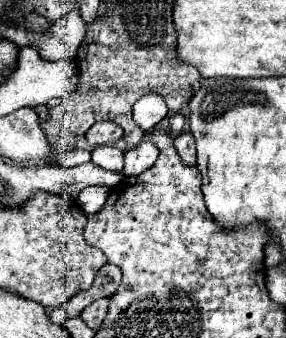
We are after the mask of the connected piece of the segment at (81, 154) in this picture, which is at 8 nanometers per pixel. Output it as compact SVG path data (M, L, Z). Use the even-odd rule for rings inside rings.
M70 149L70 151L64 151L58 155L58 163L64 165L64 167L78 167L86 161L90 161L90 151L86 149Z

